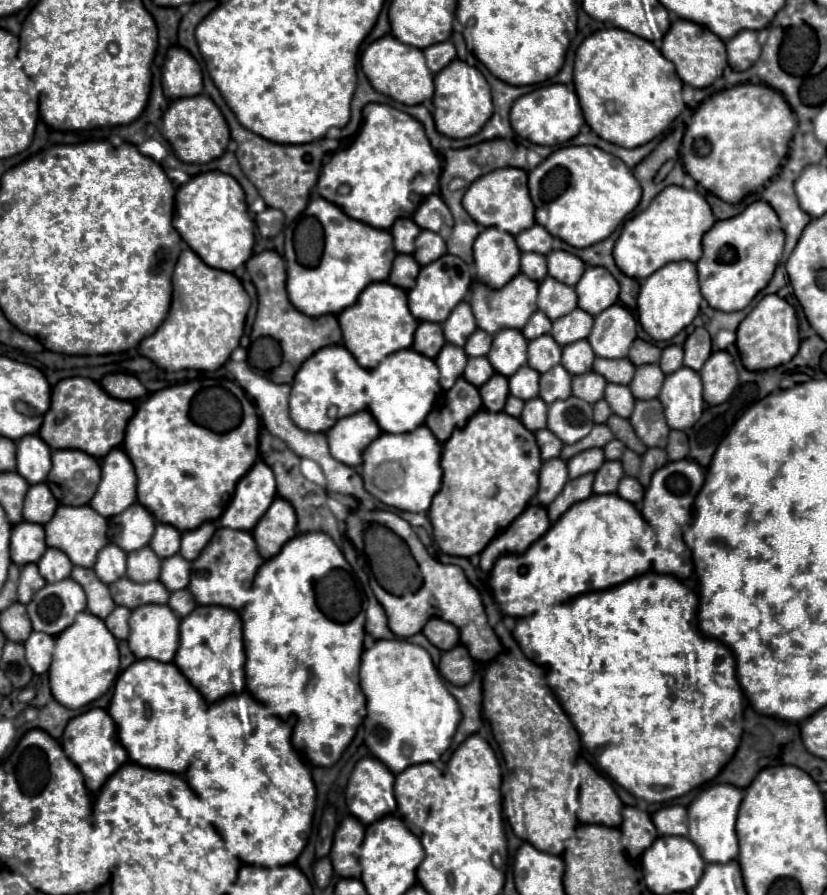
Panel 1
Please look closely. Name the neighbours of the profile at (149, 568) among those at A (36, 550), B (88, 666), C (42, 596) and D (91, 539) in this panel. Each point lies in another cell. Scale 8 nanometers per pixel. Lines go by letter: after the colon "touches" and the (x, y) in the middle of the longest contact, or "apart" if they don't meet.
A: apart
B: apart
C: apart
D: apart

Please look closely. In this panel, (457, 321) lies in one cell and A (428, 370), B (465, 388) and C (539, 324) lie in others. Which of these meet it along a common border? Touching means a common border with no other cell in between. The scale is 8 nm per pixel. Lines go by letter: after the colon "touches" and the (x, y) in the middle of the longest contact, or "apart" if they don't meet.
A: apart
B: apart
C: apart

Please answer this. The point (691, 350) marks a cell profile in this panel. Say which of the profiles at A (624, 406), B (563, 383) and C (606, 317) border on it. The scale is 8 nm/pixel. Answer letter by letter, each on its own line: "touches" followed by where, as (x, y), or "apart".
A: apart
B: apart
C: apart

